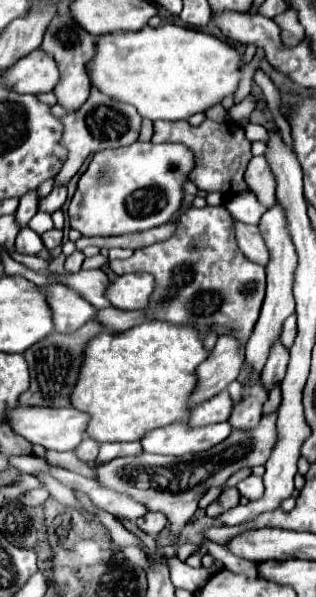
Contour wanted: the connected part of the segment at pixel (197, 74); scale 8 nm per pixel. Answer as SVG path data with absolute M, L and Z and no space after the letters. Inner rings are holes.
M165 24L159 28L145 26L143 30L137 30L137 32L119 32L119 34L99 36L97 54L91 60L89 74L91 74L91 84L95 88L103 90L105 94L113 94L113 98L119 98L127 104L133 104L143 118L187 120L197 112L205 112L211 106L221 104L225 96L233 96L241 80L243 64L245 64L243 54L233 44L193 28Z

